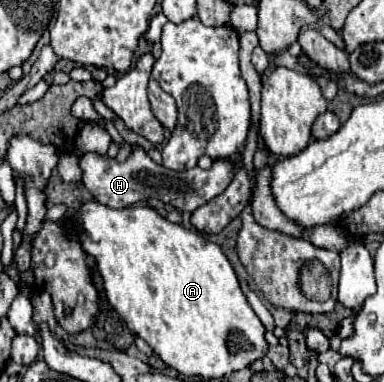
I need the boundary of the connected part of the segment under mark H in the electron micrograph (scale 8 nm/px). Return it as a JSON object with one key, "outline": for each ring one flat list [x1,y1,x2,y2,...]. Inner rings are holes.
{"outline":[[134,146,134,152,122,164,110,156,86,152,80,156,80,170,84,174,82,182,92,192,94,200,108,208,128,208,138,200,158,198,166,204,172,204,180,212,184,210,194,212,196,208,200,208,202,204,210,202,212,198,220,196,226,190,226,186,234,180,236,162,232,158,226,158,226,160,214,160,208,170,194,166,184,172,174,172,152,162,140,146]]}

